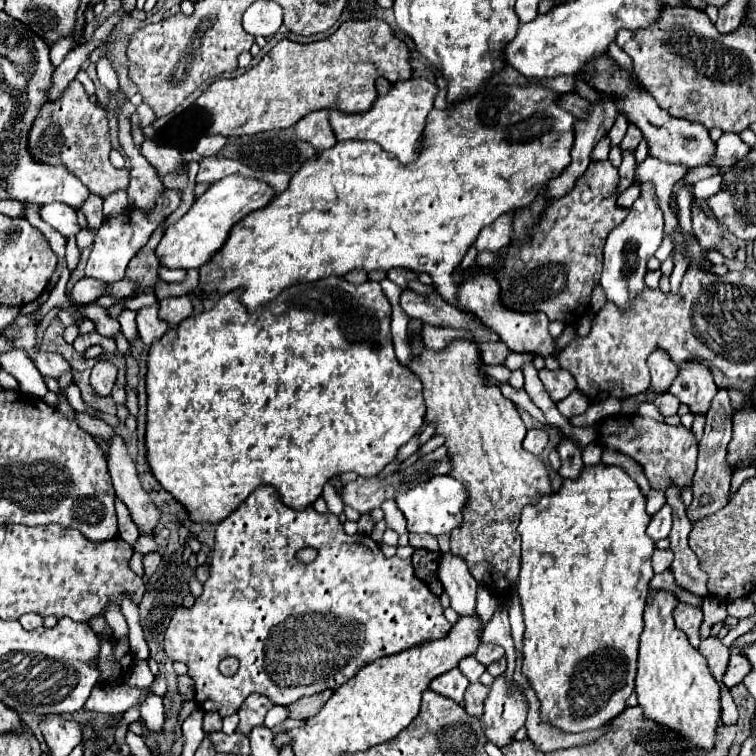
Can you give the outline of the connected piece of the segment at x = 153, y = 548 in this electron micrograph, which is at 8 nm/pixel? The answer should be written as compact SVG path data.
M140 536L133 547L133 550L135 552L140 552L143 554L157 552L157 549L158 545L155 542L154 538L149 536Z

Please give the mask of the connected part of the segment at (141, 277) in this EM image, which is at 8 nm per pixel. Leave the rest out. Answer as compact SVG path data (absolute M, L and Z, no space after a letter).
M162 225L158 227L158 231L154 231L150 241L140 249L140 253L128 265L126 279L136 281L140 285L138 291L142 291L146 287L154 287L154 283L158 281L160 261L156 257L156 247L158 247L160 239L162 239Z

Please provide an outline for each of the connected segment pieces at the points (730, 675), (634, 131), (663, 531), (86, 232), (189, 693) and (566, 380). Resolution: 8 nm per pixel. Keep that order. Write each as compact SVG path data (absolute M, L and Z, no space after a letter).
M732 653L722 683L730 689L730 687L738 685L748 673L750 673L750 663L748 663L748 659L746 659L744 655L740 655L740 653Z
M628 127L624 139L620 141L620 149L622 151L634 151L640 141L642 141L642 133L638 131L638 127Z
M664 505L664 507L652 517L652 521L650 521L650 525L648 525L648 535L650 535L654 541L658 541L658 539L668 537L670 529L672 529L672 507L670 507L670 505Z
M88 228L82 229L76 235L76 243L78 247L82 250L88 246L91 246L94 242L96 235L97 231L92 231L91 229Z
M180 675L178 677L178 691L180 691L182 699L186 699L186 701L194 699L194 681L188 675Z
M542 369L542 371L538 373L538 377L540 377L540 381L544 383L544 387L546 387L550 399L556 401L556 403L562 401L564 397L568 397L568 395L576 389L574 377L572 377L568 371L564 371L564 369L558 369L558 371Z

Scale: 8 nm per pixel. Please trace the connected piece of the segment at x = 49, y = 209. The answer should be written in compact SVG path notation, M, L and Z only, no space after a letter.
M64 203L42 205L42 209L40 209L40 217L42 217L48 225L52 225L56 231L60 231L64 237L68 237L68 235L76 235L76 233L80 231L76 211L74 211L72 207L66 207Z

